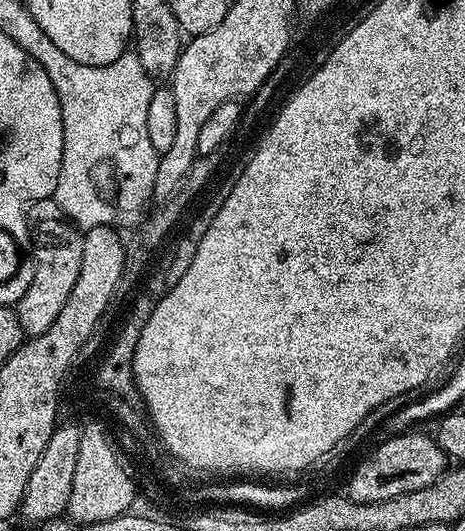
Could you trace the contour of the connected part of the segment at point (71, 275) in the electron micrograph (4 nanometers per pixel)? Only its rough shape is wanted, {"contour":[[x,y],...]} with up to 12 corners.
{"contour":[[53,200],[30,203],[32,284],[16,313],[52,328],[82,267],[82,234]]}

